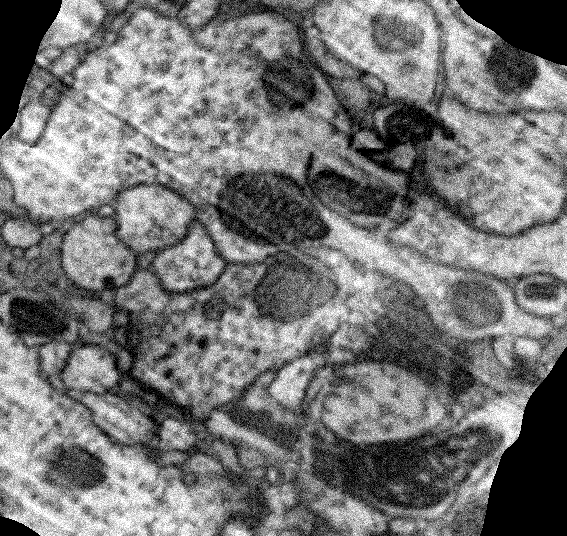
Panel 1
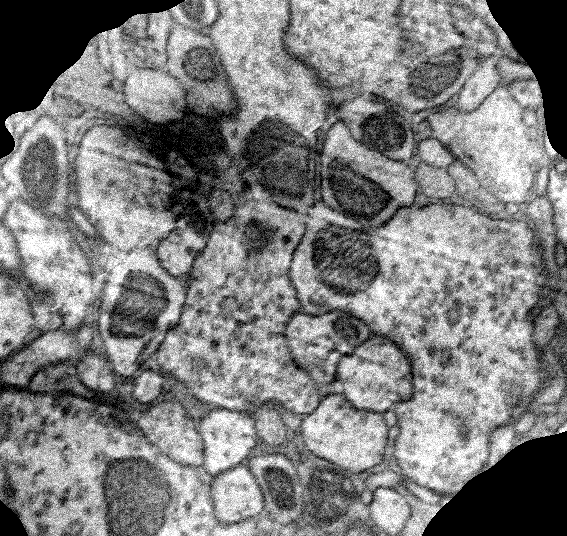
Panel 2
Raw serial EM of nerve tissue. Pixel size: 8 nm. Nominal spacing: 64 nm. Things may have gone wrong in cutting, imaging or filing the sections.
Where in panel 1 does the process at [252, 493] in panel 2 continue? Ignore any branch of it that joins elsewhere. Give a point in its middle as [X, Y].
[52, 357]

